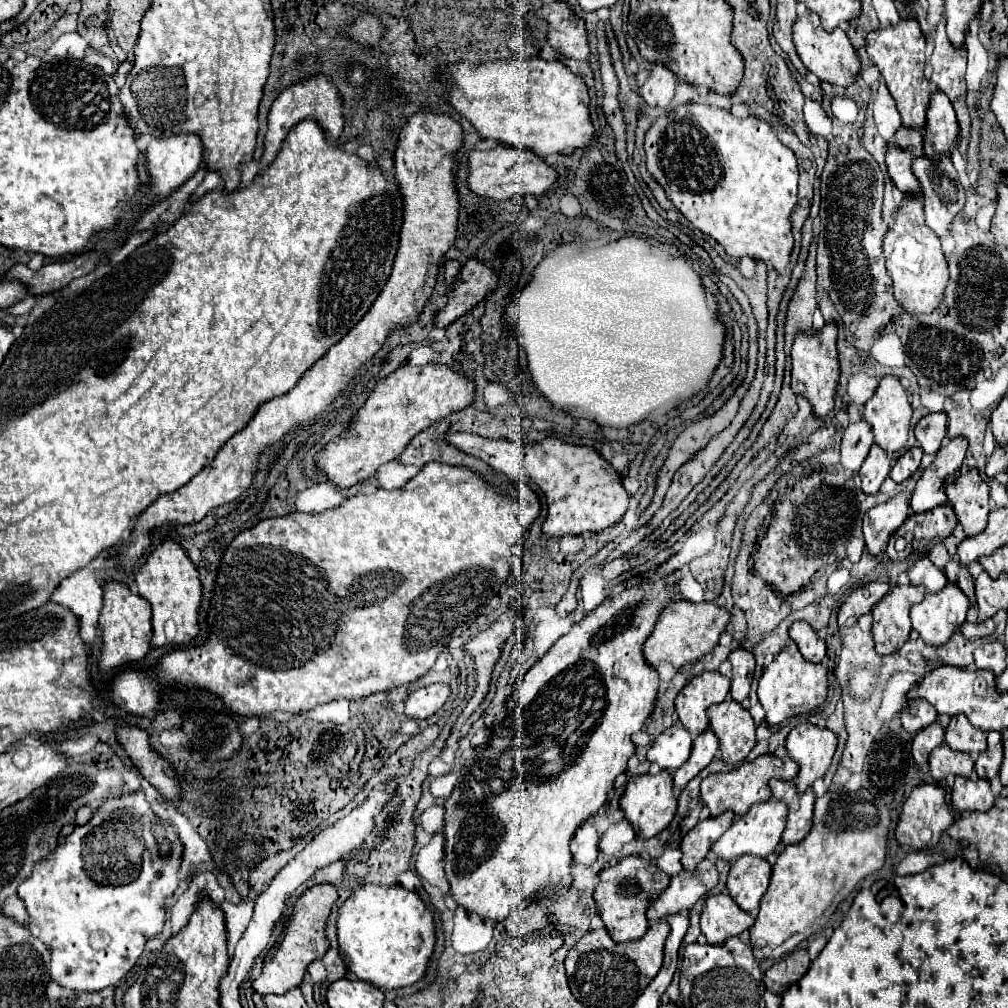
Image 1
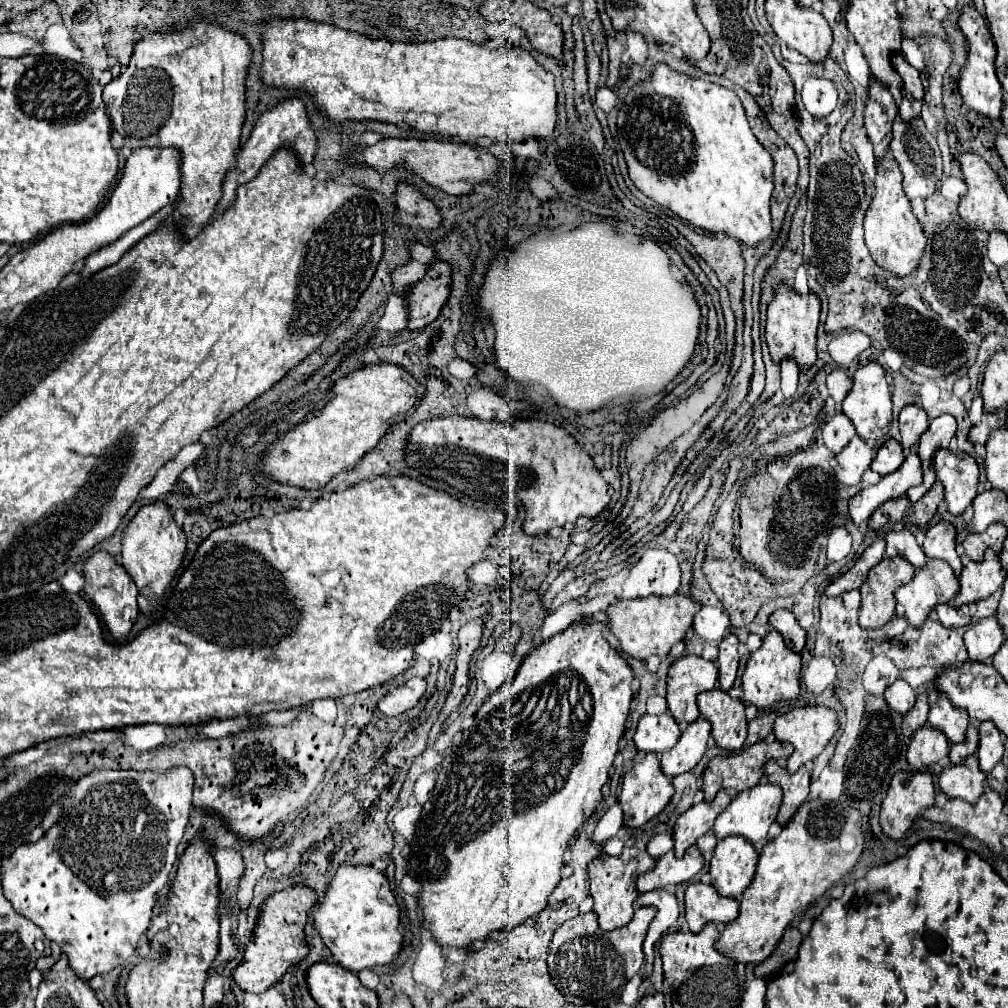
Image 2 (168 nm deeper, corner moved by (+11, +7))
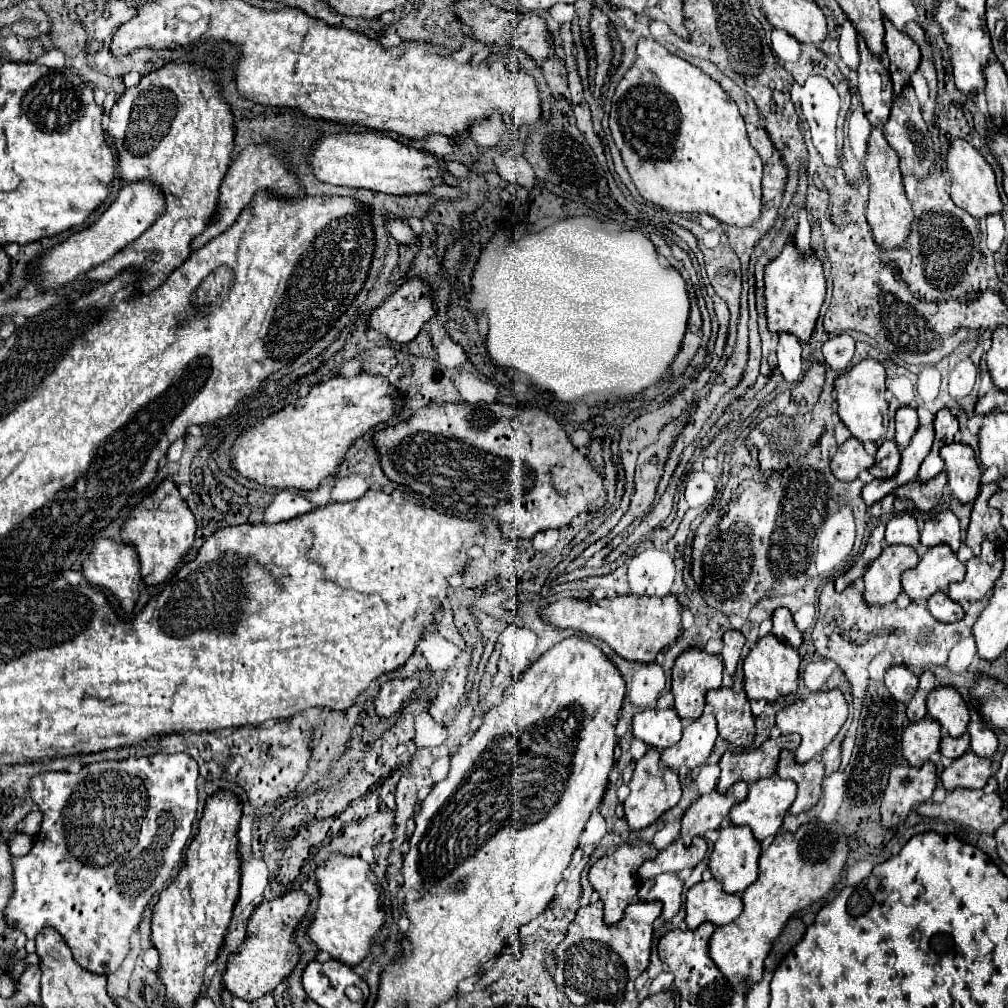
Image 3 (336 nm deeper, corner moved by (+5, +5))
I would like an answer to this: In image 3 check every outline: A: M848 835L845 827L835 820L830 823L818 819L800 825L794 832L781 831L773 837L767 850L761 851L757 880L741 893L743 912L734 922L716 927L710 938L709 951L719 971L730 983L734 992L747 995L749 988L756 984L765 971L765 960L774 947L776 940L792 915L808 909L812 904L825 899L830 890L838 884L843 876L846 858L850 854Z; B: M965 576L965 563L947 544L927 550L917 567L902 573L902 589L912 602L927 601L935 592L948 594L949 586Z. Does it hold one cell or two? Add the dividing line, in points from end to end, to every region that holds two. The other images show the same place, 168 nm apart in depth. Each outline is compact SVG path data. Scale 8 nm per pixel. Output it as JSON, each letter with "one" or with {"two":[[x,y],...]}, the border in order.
{"A":"one","B":"one"}

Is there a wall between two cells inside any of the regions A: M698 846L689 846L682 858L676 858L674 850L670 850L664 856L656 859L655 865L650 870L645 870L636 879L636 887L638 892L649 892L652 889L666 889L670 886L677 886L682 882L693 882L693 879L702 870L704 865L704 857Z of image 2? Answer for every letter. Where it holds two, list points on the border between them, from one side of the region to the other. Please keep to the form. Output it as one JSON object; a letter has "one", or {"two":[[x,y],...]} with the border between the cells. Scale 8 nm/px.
{"A":"one"}

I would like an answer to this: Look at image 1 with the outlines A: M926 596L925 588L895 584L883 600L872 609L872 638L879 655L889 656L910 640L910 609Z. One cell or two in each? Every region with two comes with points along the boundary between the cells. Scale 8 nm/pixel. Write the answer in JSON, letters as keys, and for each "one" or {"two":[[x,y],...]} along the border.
{"A":"one"}

